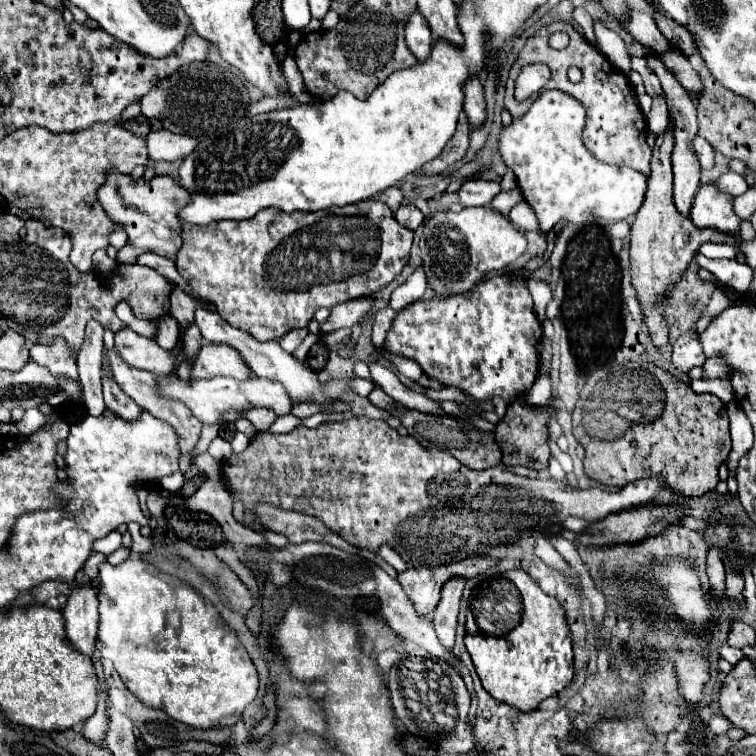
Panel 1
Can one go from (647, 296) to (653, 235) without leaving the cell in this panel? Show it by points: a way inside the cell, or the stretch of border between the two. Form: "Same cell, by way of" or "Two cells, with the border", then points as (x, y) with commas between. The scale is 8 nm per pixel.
Same cell, by way of (648, 263)

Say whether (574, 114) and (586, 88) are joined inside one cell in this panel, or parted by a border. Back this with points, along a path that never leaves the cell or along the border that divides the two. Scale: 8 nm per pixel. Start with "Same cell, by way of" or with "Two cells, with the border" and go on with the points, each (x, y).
Two cells, with the border (547, 87), (569, 93), (570, 96), (573, 96), (586, 107), (587, 122), (582, 138), (585, 145), (597, 159), (609, 165), (625, 166), (633, 169)

